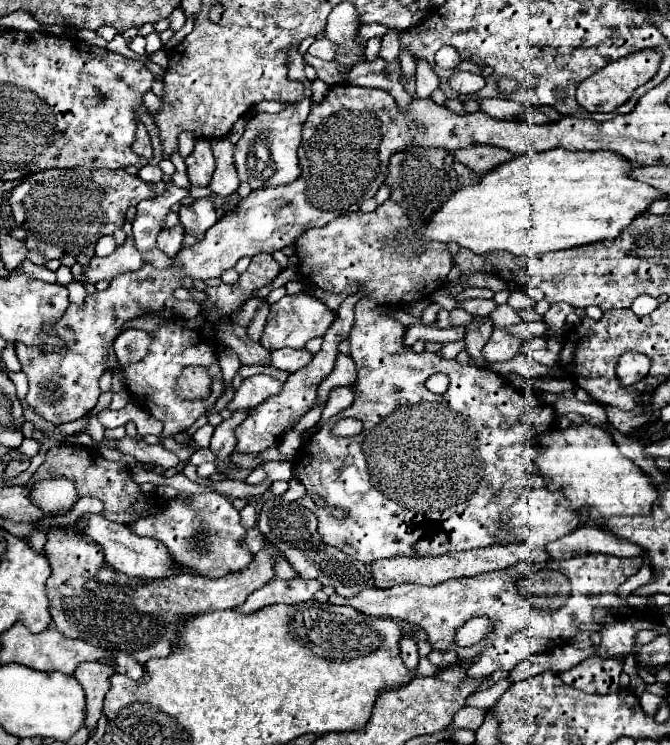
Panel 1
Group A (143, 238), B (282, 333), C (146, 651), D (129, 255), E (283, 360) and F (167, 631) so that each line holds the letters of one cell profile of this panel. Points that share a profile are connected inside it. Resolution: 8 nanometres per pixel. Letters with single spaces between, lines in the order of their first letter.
A
B
C F
D
E

